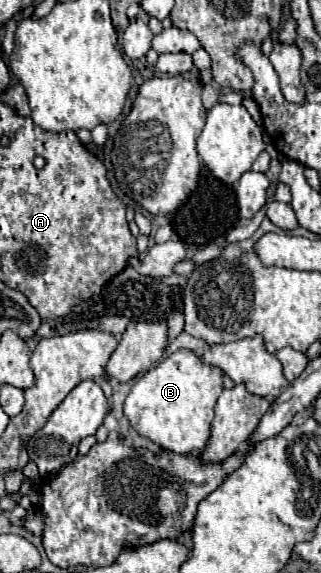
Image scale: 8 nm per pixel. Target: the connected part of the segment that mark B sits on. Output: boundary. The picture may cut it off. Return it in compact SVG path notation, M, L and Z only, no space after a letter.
M177 350L159 366L149 368L125 400L125 416L143 438L175 454L201 452L209 440L213 406L223 390L223 370L203 364L191 350Z

